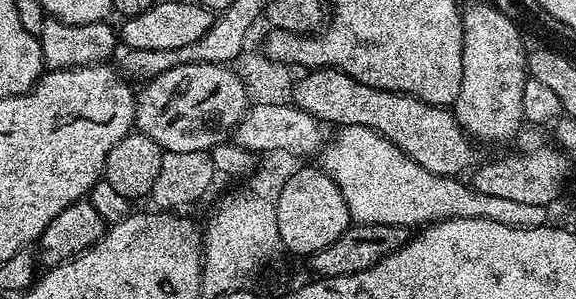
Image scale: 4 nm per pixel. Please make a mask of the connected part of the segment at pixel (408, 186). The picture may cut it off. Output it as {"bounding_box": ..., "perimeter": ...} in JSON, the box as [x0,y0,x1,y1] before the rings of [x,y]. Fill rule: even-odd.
{"bounding_box":[320,126,547,229],"perimeter":[[[342,126],[335,132],[338,133],[335,136],[333,133],[332,139],[320,153],[320,167],[333,178],[336,186],[340,186],[340,194],[344,194],[344,202],[348,202],[351,221],[360,224],[400,224],[408,229],[413,229],[414,224],[425,226],[435,220],[452,218],[488,218],[513,228],[541,228],[547,223],[547,206],[531,206],[525,202],[512,202],[509,198],[496,198],[493,194],[480,194],[469,183],[461,184],[461,179],[432,174],[432,170],[424,170],[424,166],[412,162],[404,150],[376,130],[364,126]]]}

